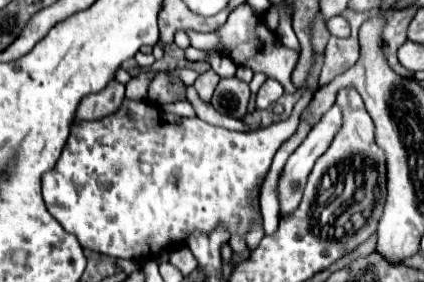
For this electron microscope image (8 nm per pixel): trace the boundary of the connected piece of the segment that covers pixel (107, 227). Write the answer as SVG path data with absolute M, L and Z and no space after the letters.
M307 87L303 97L299 99L299 103L295 105L293 113L289 119L285 121L277 121L273 123L271 127L265 127L265 129L259 129L259 131L253 131L253 133L241 133L241 131L229 131L229 129L223 129L223 127L213 127L201 119L183 119L183 117L177 117L177 115L171 115L171 113L165 113L161 107L157 107L155 103L151 101L129 101L125 99L121 109L105 119L99 119L99 121L83 121L83 123L77 123L71 127L71 135L69 135L69 141L57 161L57 165L45 173L43 177L43 199L45 199L45 205L49 209L49 213L63 225L65 231L73 233L81 247L87 247L91 251L97 251L97 253L103 253L103 255L111 255L111 257L117 257L117 259L151 259L151 257L157 257L159 253L163 253L165 249L173 247L175 243L181 243L187 239L187 235L195 229L199 231L211 231L217 227L219 221L223 221L231 233L237 233L241 237L245 237L247 229L251 227L251 223L259 223L261 221L261 213L259 213L259 189L261 189L261 183L263 179L267 177L269 173L269 167L271 167L271 161L277 153L277 149L281 147L283 141L287 141L295 131L297 131L297 125L299 125L299 115L301 111L307 107L307 103L311 101L311 95L313 90Z

